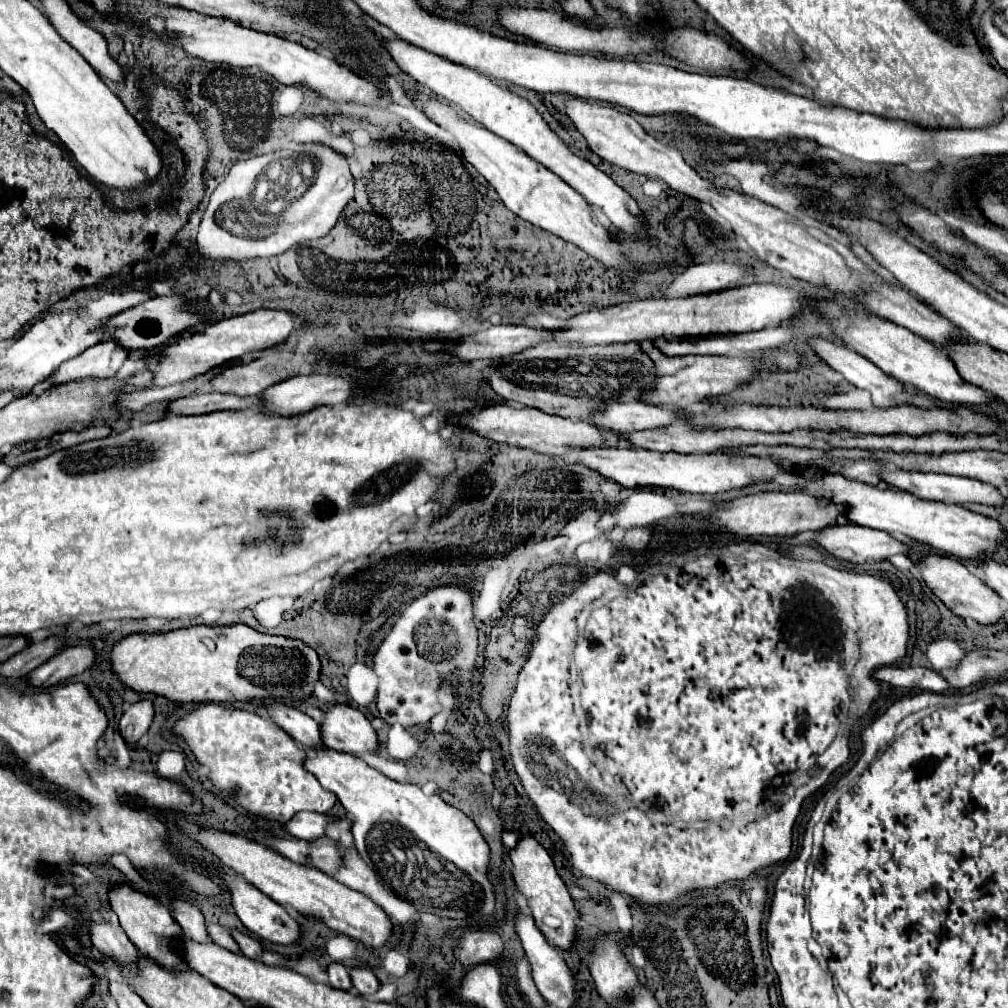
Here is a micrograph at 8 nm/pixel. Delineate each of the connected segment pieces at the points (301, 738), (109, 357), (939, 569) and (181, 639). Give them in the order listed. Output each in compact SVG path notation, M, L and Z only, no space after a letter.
M279 701L263 703L263 709L267 711L267 715L285 733L289 733L303 747L317 747L317 745L321 745L319 723L315 719L311 719L309 715L305 715L299 709L293 709L289 705L285 705L285 703L279 703Z
M109 339L85 349L81 355L59 365L59 369L55 369L49 379L53 381L53 385L65 385L81 379L109 379L121 369L127 357L129 351Z
M931 553L927 555L919 565L919 571L923 575L925 585L945 603L947 609L951 609L955 615L963 617L963 619L973 619L981 625L991 625L997 619L1003 617L1005 611L1005 603L1003 599L999 599L999 595L995 591L991 591L977 575L973 575L959 559L955 557L945 557L945 555L937 555Z
M195 625L187 629L175 629L169 633L133 633L123 637L113 645L111 669L117 679L137 691L155 693L171 701L245 701L245 699L287 699L301 701L313 693L313 683L319 677L319 657L317 653L301 641L285 639L277 635L259 633L247 625L225 625L207 627Z

